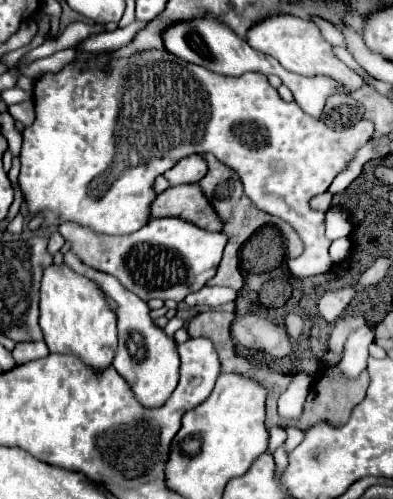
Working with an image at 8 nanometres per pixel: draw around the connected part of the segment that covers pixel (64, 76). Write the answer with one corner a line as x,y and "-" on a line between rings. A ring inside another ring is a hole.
149,49
145,53
135,53
133,57
117,57
113,59
113,65
109,65
109,69
97,69
95,61
85,57
85,69
77,69
77,61
73,63
67,63
59,73
45,73
41,75
37,81
35,81
35,89
33,89
33,101
35,101
35,123
31,127
25,127
23,129
23,149
21,149
21,175
19,175
19,185
21,185
21,191
25,193
27,197
27,205
29,205
29,211
35,215
35,213
43,213
45,215
45,221
43,225
47,227
59,227
61,223
65,221
77,221
89,229
95,229
97,233
107,233
107,235
127,235
127,233
135,233
139,231
149,219
151,219
151,203
153,199
157,197
153,193
153,181
155,177
163,175
167,169
171,169
177,161
181,161
183,157
187,155
193,155
193,153
213,153
219,161
223,161
225,165
233,167
241,181
243,181
243,187
245,187
245,195
265,213
269,215
277,215
281,217
283,221
291,223
291,227
299,233
299,237
303,239
305,243
305,253
297,259
297,261
289,261
289,271
291,275
295,277
311,277
311,275
319,275
319,273
325,273
327,267
329,267
329,245
331,241
325,237
325,213
321,211
315,211
311,209
309,201
319,195
319,193
325,193
331,185
331,181
353,161
357,149
361,149
375,133
375,127
371,121
367,119
361,119
359,123
355,123
353,127
349,129
343,129
343,131
333,131
331,127
327,127
323,121
307,115
295,101
287,103
279,97
277,89
271,87
271,83
267,81
267,77
263,73
245,73
241,77
225,77
225,75
219,75
219,73
213,73
201,65
193,65
189,61
181,61
179,57
173,57
173,53
165,51
165,49

